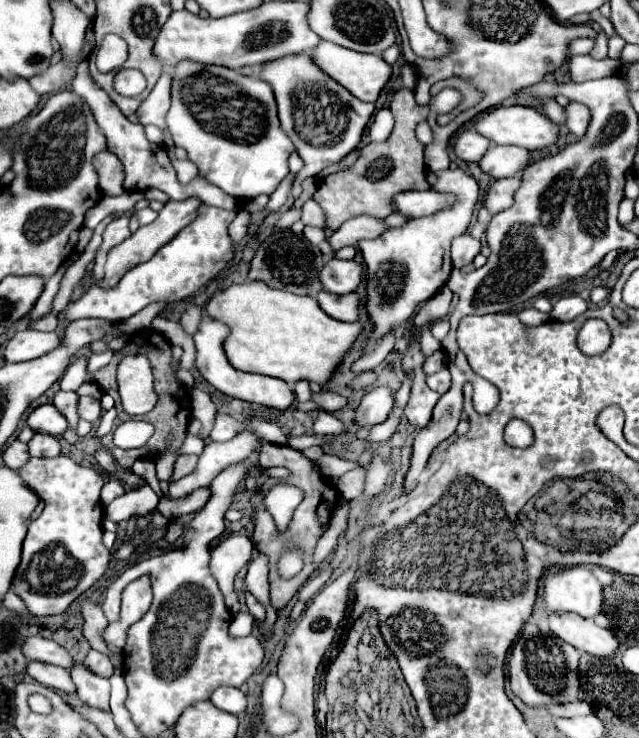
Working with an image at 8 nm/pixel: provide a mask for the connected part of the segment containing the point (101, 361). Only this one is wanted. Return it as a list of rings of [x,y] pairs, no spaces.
[[[105,349],[105,351],[101,351],[101,353],[93,353],[93,355],[89,357],[89,373],[91,373],[91,371],[97,371],[97,369],[103,367],[103,365],[107,365],[113,355],[115,355],[115,349]]]

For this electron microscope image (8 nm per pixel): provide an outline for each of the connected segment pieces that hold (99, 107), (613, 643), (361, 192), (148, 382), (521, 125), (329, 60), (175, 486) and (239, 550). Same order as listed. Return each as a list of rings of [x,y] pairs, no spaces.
[[[83,61],[77,67],[77,77],[73,79],[71,89],[89,103],[89,107],[91,107],[91,111],[93,111],[99,127],[101,127],[101,131],[107,135],[107,147],[109,147],[109,151],[113,151],[121,159],[121,163],[125,167],[123,187],[127,191],[139,191],[139,189],[145,191],[147,187],[159,187],[161,191],[165,191],[175,201],[183,201],[187,197],[199,197],[203,203],[227,209],[231,213],[237,213],[241,209],[237,199],[231,199],[229,195],[223,195],[223,191],[219,191],[217,187],[211,187],[211,183],[203,183],[203,179],[199,179],[199,177],[195,177],[189,185],[181,185],[177,181],[175,169],[173,169],[173,165],[171,165],[171,161],[169,161],[167,151],[163,149],[163,145],[155,145],[155,143],[147,141],[143,127],[141,125],[133,125],[129,119],[125,119],[121,115],[121,111],[115,107],[115,103],[111,103],[111,99],[107,97],[107,93],[99,85],[93,83],[87,61]]]
[[[571,613],[549,615],[551,631],[573,647],[595,655],[595,657],[611,657],[619,649],[619,639],[615,631],[599,627],[591,619],[583,619]]]
[[[399,89],[391,101],[391,113],[395,115],[395,129],[385,143],[369,143],[361,149],[359,159],[345,171],[329,175],[321,181],[315,201],[327,215],[327,229],[339,229],[347,219],[355,215],[379,215],[387,217],[395,213],[393,197],[401,191],[425,191],[431,189],[427,183],[427,169],[423,163],[425,145],[415,137],[417,123],[427,119],[429,109],[415,103],[409,89]]]
[[[129,355],[122,359],[117,369],[117,383],[123,409],[129,415],[145,415],[155,407],[154,379],[145,355]]]
[[[499,105],[491,109],[483,119],[475,123],[475,129],[481,135],[487,135],[487,139],[491,139],[497,145],[517,145],[517,147],[527,147],[529,151],[549,149],[551,145],[557,143],[561,135],[561,125],[547,119],[537,109],[523,107],[523,105]]]
[[[321,41],[319,47],[315,47],[311,51],[311,55],[313,55],[315,63],[319,63],[319,67],[323,67],[323,71],[327,71],[327,75],[335,77],[335,81],[339,81],[343,87],[347,87],[361,101],[377,101],[383,87],[387,85],[387,81],[393,75],[393,67],[389,63],[385,63],[381,55],[357,53],[357,51],[339,47],[329,41]]]
[[[239,431],[227,443],[209,443],[207,441],[207,447],[203,449],[195,471],[189,473],[185,479],[171,483],[169,495],[165,495],[165,497],[177,499],[177,497],[185,497],[185,495],[193,493],[195,489],[209,487],[209,477],[215,479],[215,475],[219,471],[223,471],[223,467],[246,460],[252,452],[259,448],[259,445],[260,439],[249,431]]]
[[[233,535],[223,539],[211,549],[211,573],[219,583],[221,593],[225,595],[227,609],[235,615],[239,611],[239,599],[233,591],[233,579],[243,565],[249,563],[253,543],[245,535]]]

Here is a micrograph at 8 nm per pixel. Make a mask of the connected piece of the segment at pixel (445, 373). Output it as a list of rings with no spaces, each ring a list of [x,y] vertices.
[[[447,367],[432,374],[431,377],[427,377],[427,385],[429,385],[433,391],[441,393],[441,395],[443,395],[445,391],[449,391],[451,387],[451,375]]]

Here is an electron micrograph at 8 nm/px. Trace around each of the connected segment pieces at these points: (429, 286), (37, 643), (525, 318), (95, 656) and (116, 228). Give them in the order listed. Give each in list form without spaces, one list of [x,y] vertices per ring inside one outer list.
[[[447,169],[437,171],[437,185],[433,189],[455,191],[455,195],[463,195],[463,199],[451,211],[411,219],[407,225],[399,229],[387,229],[379,239],[359,241],[359,249],[367,265],[367,313],[377,325],[375,337],[369,339],[367,349],[375,347],[377,339],[381,339],[391,329],[399,327],[403,321],[407,321],[415,313],[417,305],[429,301],[435,293],[439,293],[439,289],[449,279],[449,273],[453,269],[449,261],[449,247],[455,237],[467,233],[469,221],[475,213],[479,185],[463,169]]]
[[[43,637],[27,639],[27,643],[23,643],[23,655],[27,655],[27,659],[31,661],[51,663],[51,665],[59,665],[65,669],[71,669],[75,665],[73,657],[69,655],[65,647],[61,647],[59,643],[51,639],[43,639]]]
[[[533,307],[519,311],[519,321],[523,321],[525,327],[539,327],[541,323],[545,323],[549,319],[551,319],[549,313],[541,313],[541,311],[533,309]]]
[[[89,651],[87,659],[85,659],[85,667],[99,677],[111,677],[113,675],[113,665],[111,665],[109,657],[99,653],[99,651]]]
[[[127,215],[117,217],[117,219],[113,219],[113,221],[107,225],[107,229],[105,229],[105,233],[103,233],[103,245],[101,245],[101,249],[99,249],[97,257],[95,257],[93,285],[97,285],[99,279],[103,279],[103,265],[105,265],[105,259],[107,259],[109,249],[113,249],[113,245],[123,243],[129,235],[131,235],[131,231],[129,231],[129,227],[127,227]]]

